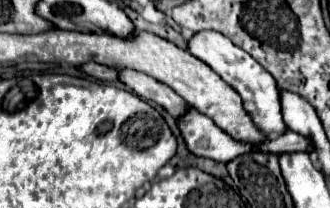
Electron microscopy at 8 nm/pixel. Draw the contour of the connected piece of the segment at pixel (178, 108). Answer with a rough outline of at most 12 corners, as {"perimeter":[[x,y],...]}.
{"perimeter":[[116,67],[120,83],[162,105],[174,119],[188,103],[142,71]]}

